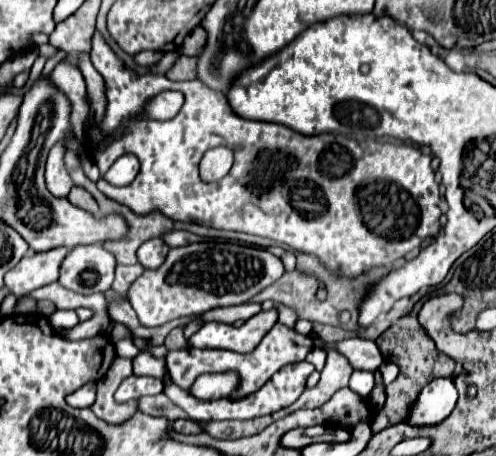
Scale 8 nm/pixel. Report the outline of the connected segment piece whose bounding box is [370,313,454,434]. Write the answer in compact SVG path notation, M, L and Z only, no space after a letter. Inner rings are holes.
M412 313L398 319L394 325L390 325L378 339L376 345L380 353L384 355L384 361L392 361L400 367L400 373L394 383L386 387L386 402L381 410L373 418L370 427L374 434L402 423L408 415L412 405L416 403L420 391L436 377L450 377L454 373L454 361L432 361L432 349L426 349L426 331L418 323L418 317Z

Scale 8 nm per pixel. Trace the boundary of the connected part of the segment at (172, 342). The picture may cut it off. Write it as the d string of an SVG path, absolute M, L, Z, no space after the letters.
M182 327L172 329L172 331L170 331L170 335L166 337L164 345L166 345L166 349L184 349L184 347L188 347L186 337L182 335Z

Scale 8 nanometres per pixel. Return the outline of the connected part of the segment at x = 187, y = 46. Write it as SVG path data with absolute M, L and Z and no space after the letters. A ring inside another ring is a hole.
M196 27L192 29L192 33L188 33L188 37L184 39L184 45L180 47L180 53L184 55L198 55L200 49L204 47L204 41L206 41L206 33L202 27Z

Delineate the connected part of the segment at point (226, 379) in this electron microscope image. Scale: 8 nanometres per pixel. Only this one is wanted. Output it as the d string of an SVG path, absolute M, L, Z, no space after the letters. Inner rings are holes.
M224 371L224 373L206 373L200 375L190 393L198 399L224 399L226 395L238 391L240 387L240 375L234 371Z

